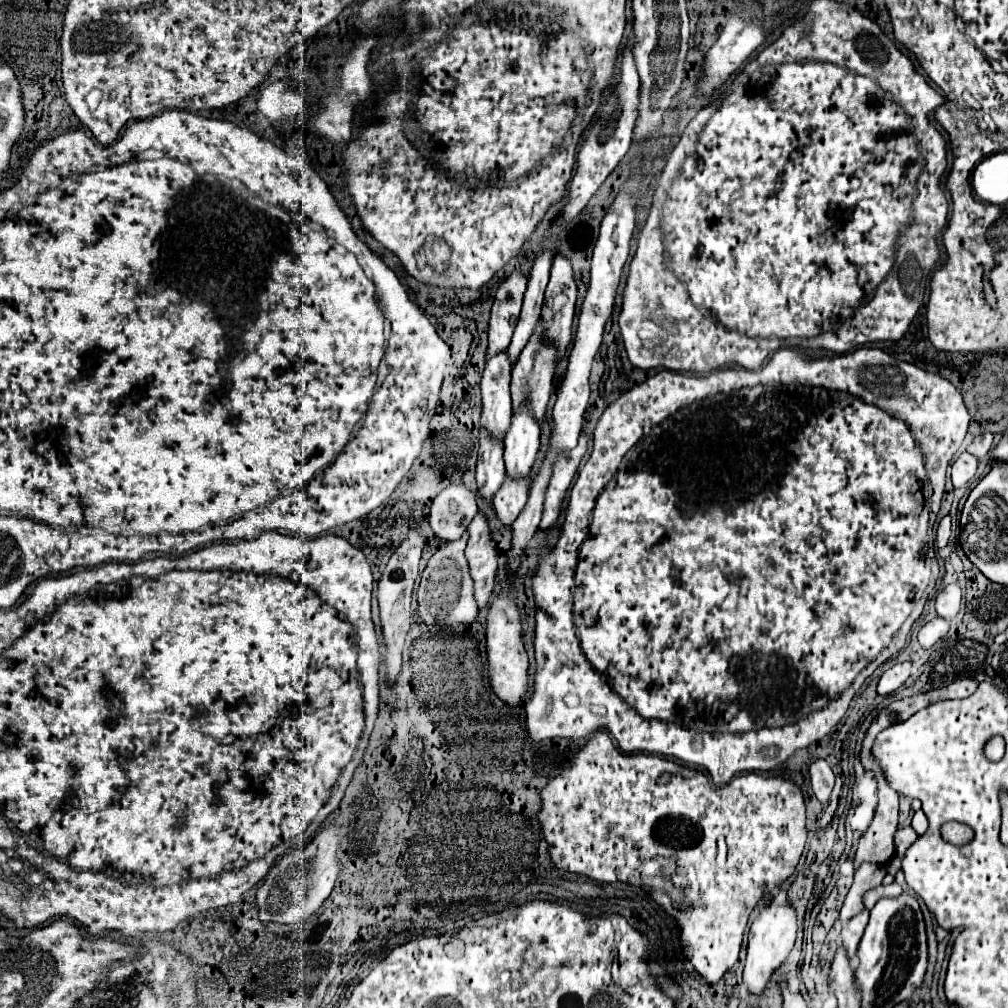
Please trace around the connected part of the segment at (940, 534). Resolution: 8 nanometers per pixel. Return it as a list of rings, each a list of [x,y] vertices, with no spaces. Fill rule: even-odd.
[[[944,516],[938,524],[938,530],[936,530],[936,546],[938,548],[944,548],[948,544],[948,538],[950,538],[950,522],[952,518],[950,516]]]

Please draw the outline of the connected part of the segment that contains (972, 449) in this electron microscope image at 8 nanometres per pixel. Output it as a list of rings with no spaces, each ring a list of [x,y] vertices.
[[[984,433],[974,438],[973,442],[968,446],[967,451],[976,456],[976,458],[984,458],[990,451],[993,443],[994,435],[992,433]]]

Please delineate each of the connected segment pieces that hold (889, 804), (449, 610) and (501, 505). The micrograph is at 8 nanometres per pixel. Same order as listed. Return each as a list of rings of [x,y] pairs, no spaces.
[[[874,768],[878,778],[878,806],[876,816],[870,828],[858,842],[858,850],[854,856],[854,866],[858,868],[862,862],[878,862],[886,864],[894,854],[894,832],[898,826],[898,800],[900,794],[894,792],[880,768]]]
[[[464,532],[462,538],[454,542],[444,542],[436,554],[428,560],[422,580],[418,586],[418,614],[426,624],[440,624],[440,626],[450,626],[450,624],[470,624],[476,614],[476,598],[474,598],[474,582],[470,578],[470,568],[468,560],[464,556],[464,548],[468,542],[468,532]]]
[[[508,478],[502,482],[500,490],[494,494],[494,508],[496,508],[496,516],[502,520],[502,524],[510,526],[518,512],[524,508],[526,504],[526,496],[528,496],[528,486],[530,486],[530,478]]]

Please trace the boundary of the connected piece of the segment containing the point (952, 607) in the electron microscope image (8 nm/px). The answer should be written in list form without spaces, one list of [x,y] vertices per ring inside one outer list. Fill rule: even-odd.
[[[948,584],[938,596],[936,596],[936,612],[938,616],[952,620],[958,610],[960,610],[960,602],[962,602],[962,590],[958,584]]]

